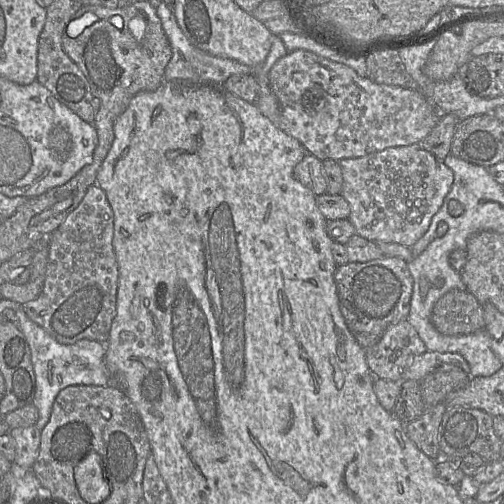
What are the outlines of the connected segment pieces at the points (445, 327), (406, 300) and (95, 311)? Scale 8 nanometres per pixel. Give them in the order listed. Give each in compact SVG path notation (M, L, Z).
M452 289L440 297L433 307L431 322L439 333L447 336L485 329L483 307L467 290Z
M385 256L368 262L339 265L335 271L335 283L346 325L365 350L378 343L388 327L409 315L413 277L408 262L401 258Z
M91 185L80 204L70 212L52 233L49 245L46 278L40 295L23 305L26 315L55 340L62 344L73 344L81 339L107 343L114 317L119 270L113 247L114 214L105 191Z

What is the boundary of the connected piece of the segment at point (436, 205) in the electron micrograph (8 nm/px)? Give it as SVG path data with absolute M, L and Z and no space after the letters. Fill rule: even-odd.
M419 144L390 147L364 157L342 159L338 162L343 174L341 195L350 206L349 220L354 225L356 234L370 241L412 247L428 230L432 217L441 208L454 182L454 173L444 161L437 159Z

